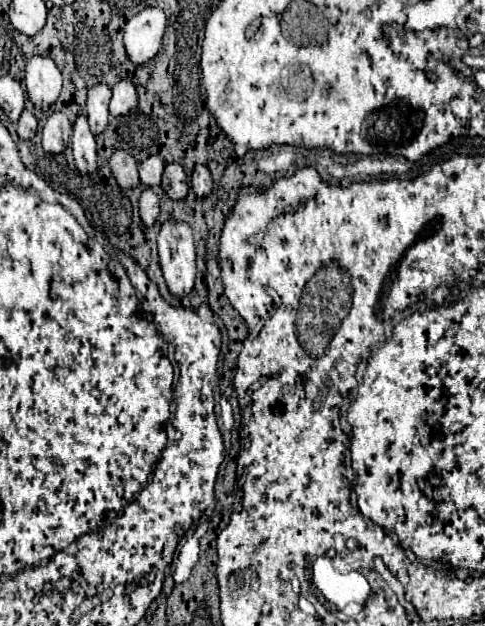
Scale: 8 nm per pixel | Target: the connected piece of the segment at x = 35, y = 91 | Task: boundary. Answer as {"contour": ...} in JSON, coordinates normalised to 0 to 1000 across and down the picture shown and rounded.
{"contour":[[[68,89],[56,99],[56,153],[80,176],[101,176],[101,169],[122,157],[126,147],[126,115],[109,93]]]}

